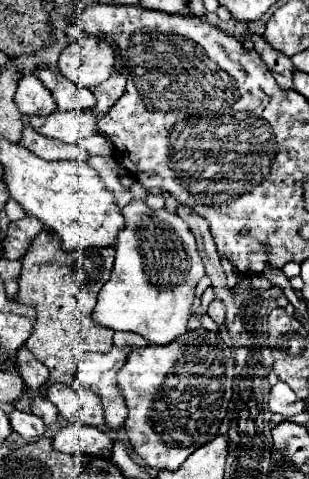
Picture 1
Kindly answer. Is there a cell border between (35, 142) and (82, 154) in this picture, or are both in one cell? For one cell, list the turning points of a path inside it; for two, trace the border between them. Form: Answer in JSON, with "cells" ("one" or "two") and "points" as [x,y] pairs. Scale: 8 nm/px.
{"cells":"one","points":[[57,151]]}

